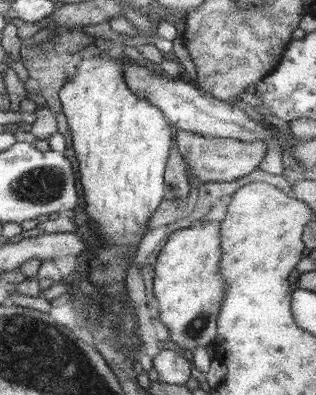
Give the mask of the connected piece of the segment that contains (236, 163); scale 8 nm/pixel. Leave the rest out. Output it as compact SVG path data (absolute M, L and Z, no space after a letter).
M179 129L176 130L175 140L176 150L182 157L184 165L187 165L188 184L197 186L207 182L231 182L247 176L258 168L267 150L267 146L262 142L247 144L231 138L202 137Z

